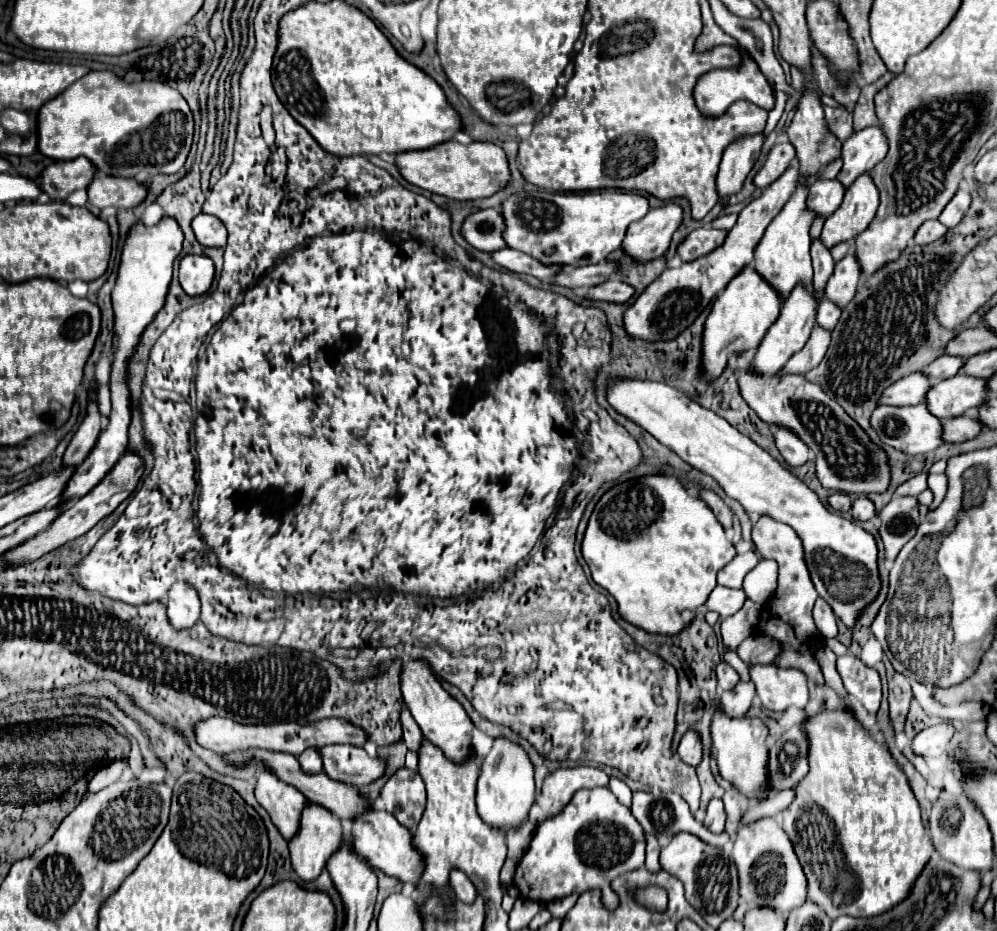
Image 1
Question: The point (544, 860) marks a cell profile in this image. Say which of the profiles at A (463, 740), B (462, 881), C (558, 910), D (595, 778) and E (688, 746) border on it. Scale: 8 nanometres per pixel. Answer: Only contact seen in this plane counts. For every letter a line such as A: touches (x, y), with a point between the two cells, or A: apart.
A: apart
B: apart
C: touches (563, 897)
D: touches (571, 798)
E: apart

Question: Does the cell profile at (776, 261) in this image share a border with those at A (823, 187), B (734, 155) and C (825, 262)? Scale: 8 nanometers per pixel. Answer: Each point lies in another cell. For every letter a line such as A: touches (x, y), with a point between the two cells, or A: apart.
A: touches (804, 205)
B: apart
C: touches (811, 264)

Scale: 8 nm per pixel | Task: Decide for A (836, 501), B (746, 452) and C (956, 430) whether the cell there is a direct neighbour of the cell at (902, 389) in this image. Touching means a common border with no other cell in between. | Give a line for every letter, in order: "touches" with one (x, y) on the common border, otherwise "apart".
A: apart
B: apart
C: apart

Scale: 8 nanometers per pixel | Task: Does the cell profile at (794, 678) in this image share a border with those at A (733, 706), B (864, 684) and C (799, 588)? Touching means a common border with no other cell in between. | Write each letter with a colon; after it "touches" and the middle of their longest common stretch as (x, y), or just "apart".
A: touches (755, 689)
B: apart
C: touches (795, 667)

